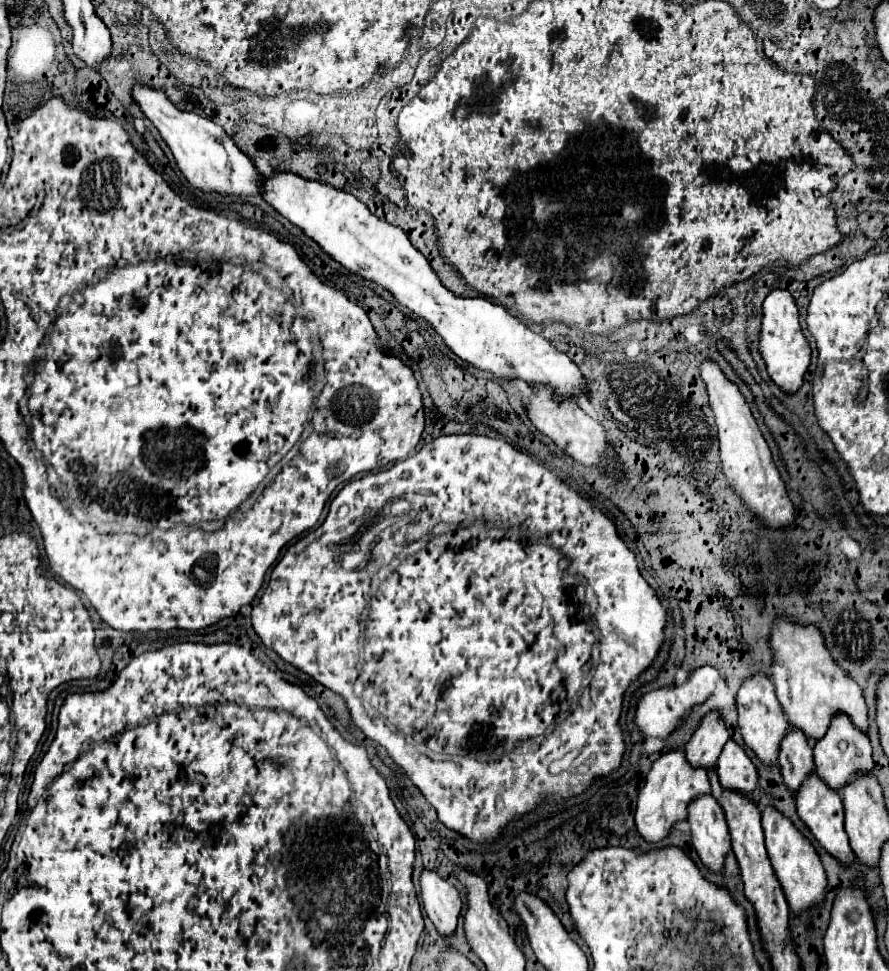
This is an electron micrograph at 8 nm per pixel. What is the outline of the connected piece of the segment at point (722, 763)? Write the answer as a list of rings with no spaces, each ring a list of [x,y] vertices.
[[[728,740],[724,744],[724,750],[716,764],[716,772],[718,772],[720,784],[730,790],[750,794],[758,784],[756,766],[752,764],[744,748],[738,746],[734,740]]]

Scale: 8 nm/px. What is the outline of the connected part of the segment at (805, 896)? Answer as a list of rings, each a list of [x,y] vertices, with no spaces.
[[[766,806],[766,810],[762,812],[762,828],[766,834],[766,850],[768,850],[772,868],[776,872],[776,878],[780,880],[784,888],[786,900],[790,904],[790,912],[800,914],[802,910],[820,904],[824,900],[826,874],[812,842],[804,838],[804,834],[794,826],[794,822],[774,806]]]

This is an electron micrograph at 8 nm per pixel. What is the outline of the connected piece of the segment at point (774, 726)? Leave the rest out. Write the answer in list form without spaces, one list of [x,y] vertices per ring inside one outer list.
[[[756,672],[750,678],[746,678],[738,690],[736,706],[738,706],[738,726],[744,736],[744,742],[756,752],[756,756],[762,762],[776,764],[780,740],[784,738],[784,734],[788,730],[788,720],[784,716],[784,710],[780,708],[780,702],[776,700],[772,680],[764,672]]]

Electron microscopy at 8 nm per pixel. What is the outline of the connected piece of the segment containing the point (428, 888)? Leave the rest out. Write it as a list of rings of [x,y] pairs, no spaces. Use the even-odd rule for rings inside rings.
[[[422,868],[420,872],[420,892],[428,918],[440,934],[452,934],[462,910],[462,900],[458,890],[438,876],[436,870]]]

